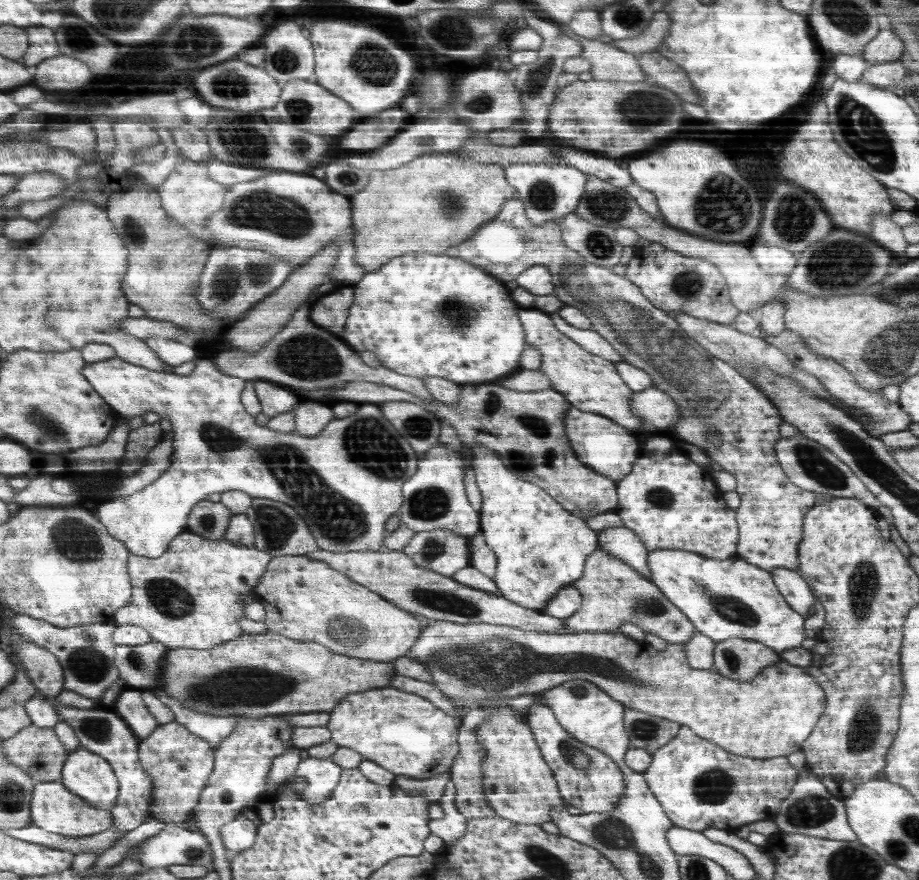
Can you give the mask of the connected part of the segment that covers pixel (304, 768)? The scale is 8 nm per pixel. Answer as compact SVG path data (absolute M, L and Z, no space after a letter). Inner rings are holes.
M308 757L300 762L295 777L297 776L306 779L308 783L302 792L298 792L300 798L318 806L325 802L335 791L335 787L339 785L342 767L330 757L326 759Z

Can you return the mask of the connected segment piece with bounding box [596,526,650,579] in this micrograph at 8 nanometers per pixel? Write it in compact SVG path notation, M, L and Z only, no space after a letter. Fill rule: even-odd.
M610 527L598 530L600 550L606 550L610 555L626 561L638 573L650 579L647 558L648 552L638 535L629 528Z

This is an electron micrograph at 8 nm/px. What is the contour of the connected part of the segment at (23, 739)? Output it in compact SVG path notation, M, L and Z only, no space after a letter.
M28 726L14 738L5 739L9 759L26 770L35 782L61 781L70 752L55 728Z

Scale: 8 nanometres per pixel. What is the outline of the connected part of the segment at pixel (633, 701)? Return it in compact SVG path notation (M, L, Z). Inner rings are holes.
M436 621L432 625L423 628L423 632L416 641L414 648L411 652L406 654L408 658L422 662L426 666L426 670L432 674L432 684L442 690L442 694L446 694L446 698L452 700L452 704L456 708L464 708L464 706L474 706L481 704L487 698L516 698L517 696L524 696L524 694L540 693L554 686L560 686L565 682L574 680L586 680L596 684L598 688L602 688L608 696L624 703L629 709L641 710L645 713L656 715L660 718L667 718L672 722L677 722L683 728L684 726L694 731L700 738L706 738L709 742L715 743L717 746L724 747L724 750L731 751L732 754L754 758L754 759L768 759L777 757L786 757L790 754L799 752L811 736L815 732L816 725L819 724L820 717L824 714L824 708L827 708L827 694L820 686L819 682L814 675L808 674L804 667L792 666L790 662L781 659L778 664L768 666L759 674L754 677L750 682L740 683L735 679L726 678L726 676L716 672L713 669L696 669L688 662L687 651L684 650L684 643L670 644L668 642L664 650L656 650L655 647L650 646L643 638L632 634L630 631L616 632L583 632L574 633L566 632L562 634L550 634L542 632L532 632L527 630L518 629L506 625L493 625L488 623L474 623L461 625L455 622Z

